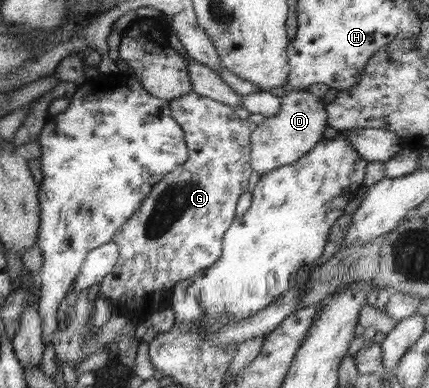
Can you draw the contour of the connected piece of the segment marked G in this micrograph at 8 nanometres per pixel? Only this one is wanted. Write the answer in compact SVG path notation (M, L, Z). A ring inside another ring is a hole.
M193 91L170 100L169 106L171 116L184 130L187 161L154 184L135 214L120 228L114 241L120 243L121 253L113 270L99 284L101 301L114 304L128 318L132 314L143 314L145 298L157 298L157 294L171 290L179 281L187 280L215 264L222 253L225 231L235 220L237 200L247 190L249 178L254 172L250 162L250 136L257 124L239 119L230 106Z

